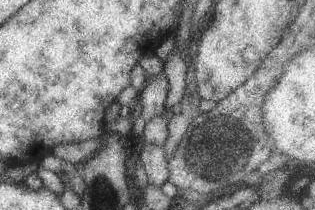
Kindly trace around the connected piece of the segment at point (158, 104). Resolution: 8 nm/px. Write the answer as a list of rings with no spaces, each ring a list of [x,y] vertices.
[[[164,73],[157,76],[150,76],[147,83],[139,91],[138,101],[140,102],[141,116],[146,122],[154,117],[161,116],[164,111],[164,103],[169,90],[169,81]]]

